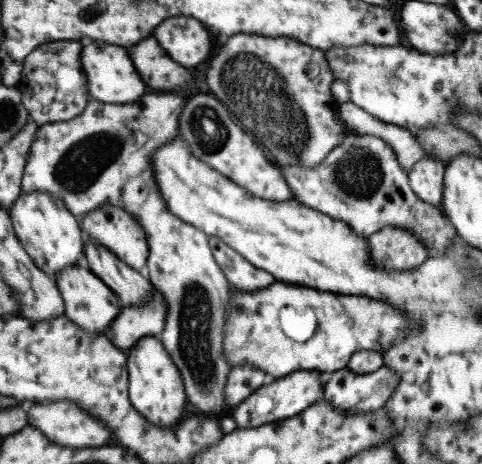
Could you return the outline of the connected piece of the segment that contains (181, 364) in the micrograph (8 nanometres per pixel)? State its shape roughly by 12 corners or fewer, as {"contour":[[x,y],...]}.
{"contour":[[185,92],[92,100],[39,125],[20,192],[121,207],[163,295],[186,400],[226,414],[234,288],[167,210],[150,161]]}

